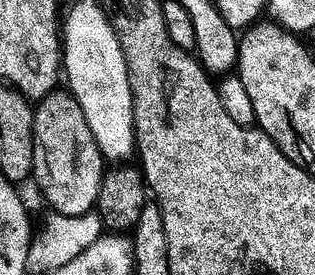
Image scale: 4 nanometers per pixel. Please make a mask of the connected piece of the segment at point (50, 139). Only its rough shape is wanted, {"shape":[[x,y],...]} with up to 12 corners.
{"shape":[[57,89],[33,121],[34,183],[55,214],[101,202],[106,160]]}

